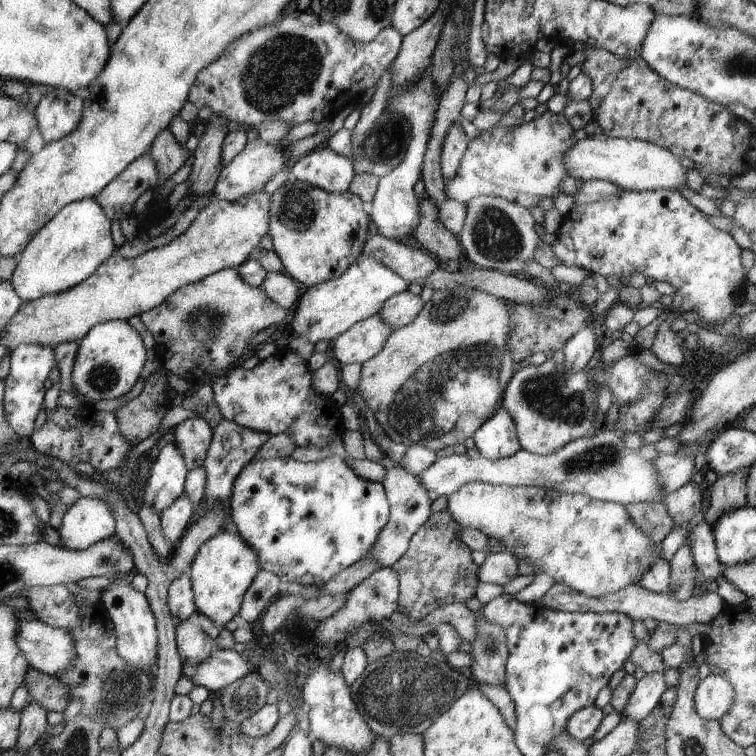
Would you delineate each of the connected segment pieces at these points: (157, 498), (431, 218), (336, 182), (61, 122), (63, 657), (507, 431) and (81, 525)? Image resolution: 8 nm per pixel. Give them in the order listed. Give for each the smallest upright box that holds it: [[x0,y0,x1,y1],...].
[[140,442,189,514],[414,200,463,262],[290,145,356,193],[35,88,84,142],[17,620,76,677],[474,407,522,461],[57,497,116,551]]

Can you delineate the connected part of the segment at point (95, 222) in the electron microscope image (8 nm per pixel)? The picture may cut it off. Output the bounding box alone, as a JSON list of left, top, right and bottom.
[10,198,114,302]

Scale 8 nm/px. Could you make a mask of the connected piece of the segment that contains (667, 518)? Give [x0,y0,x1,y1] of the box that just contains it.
[625,502,673,545]

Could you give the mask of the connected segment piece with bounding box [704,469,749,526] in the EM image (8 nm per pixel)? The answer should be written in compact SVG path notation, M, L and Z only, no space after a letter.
M744 469L718 476L712 486L710 506L704 516L710 526L717 523L726 511L734 511L748 505L748 478L749 475Z

